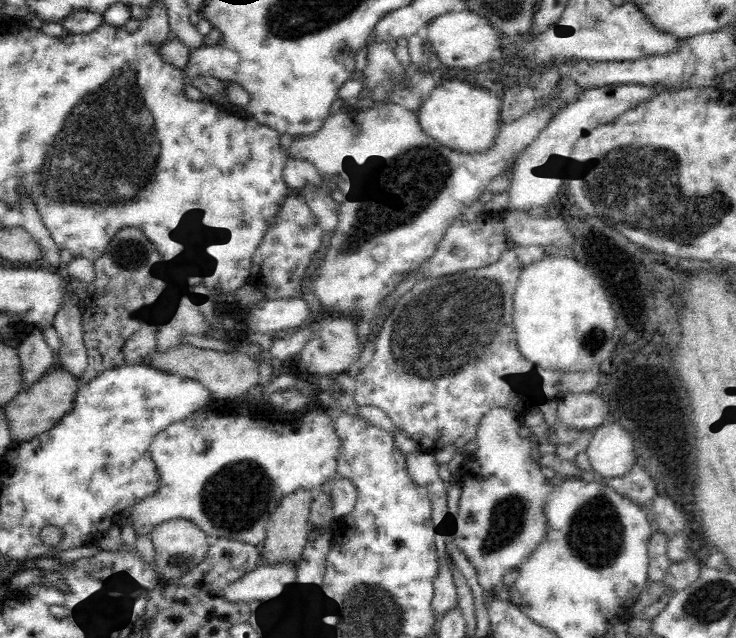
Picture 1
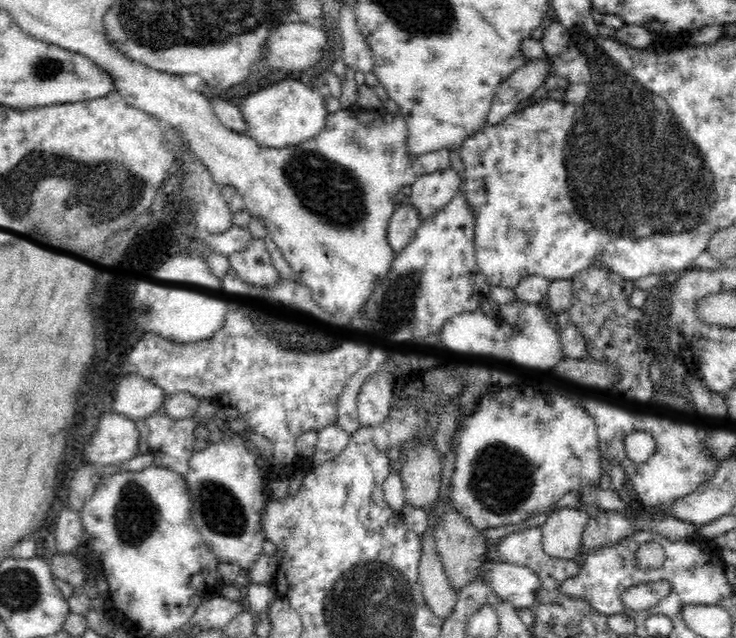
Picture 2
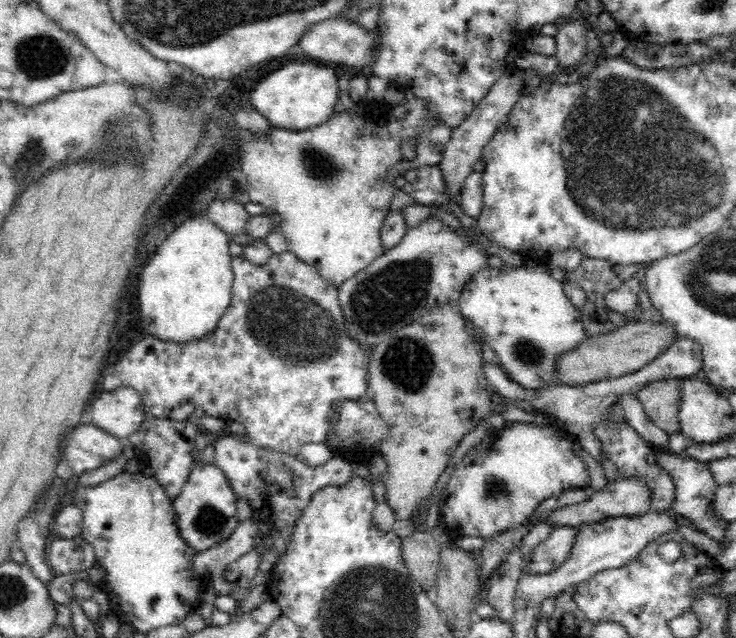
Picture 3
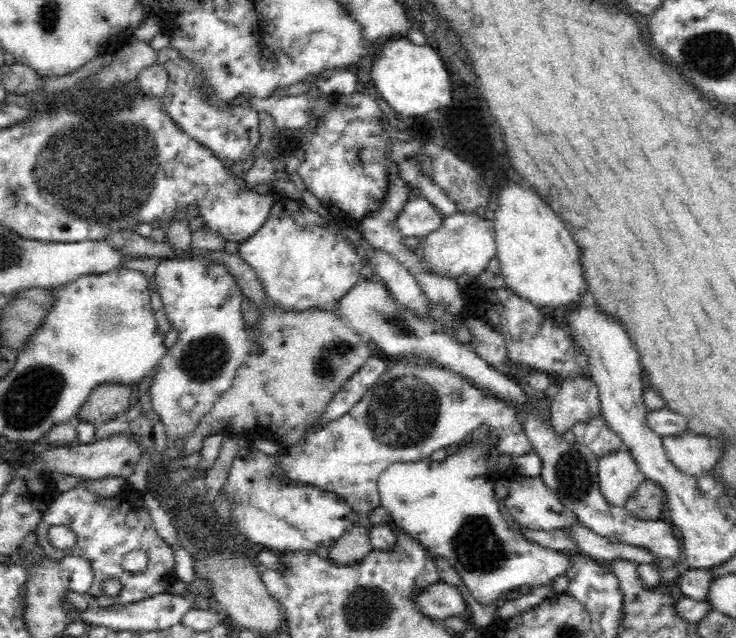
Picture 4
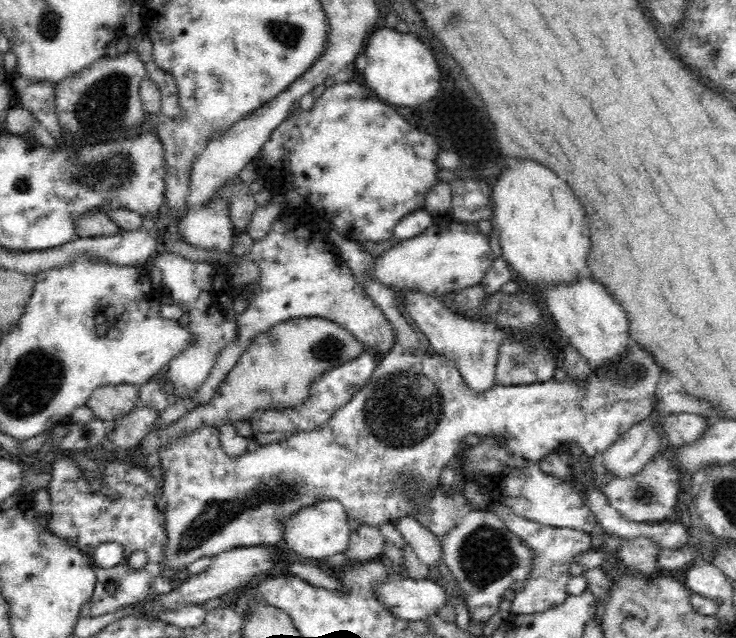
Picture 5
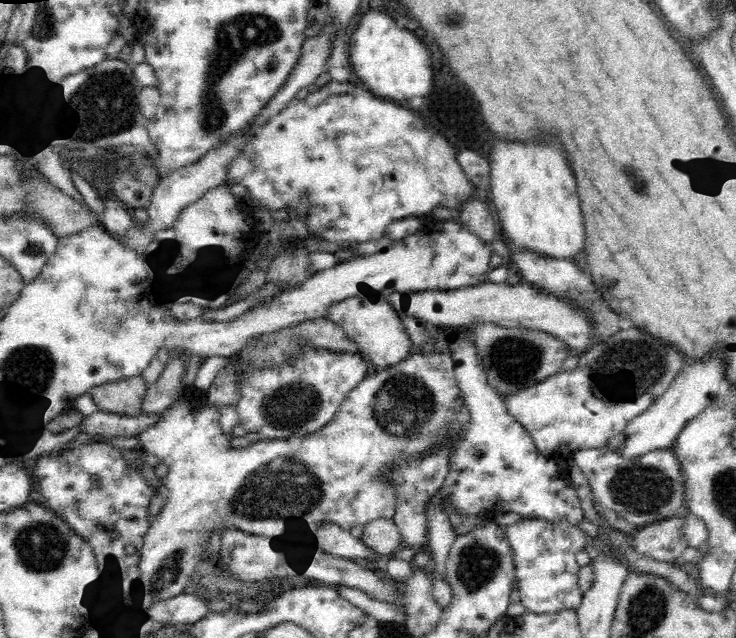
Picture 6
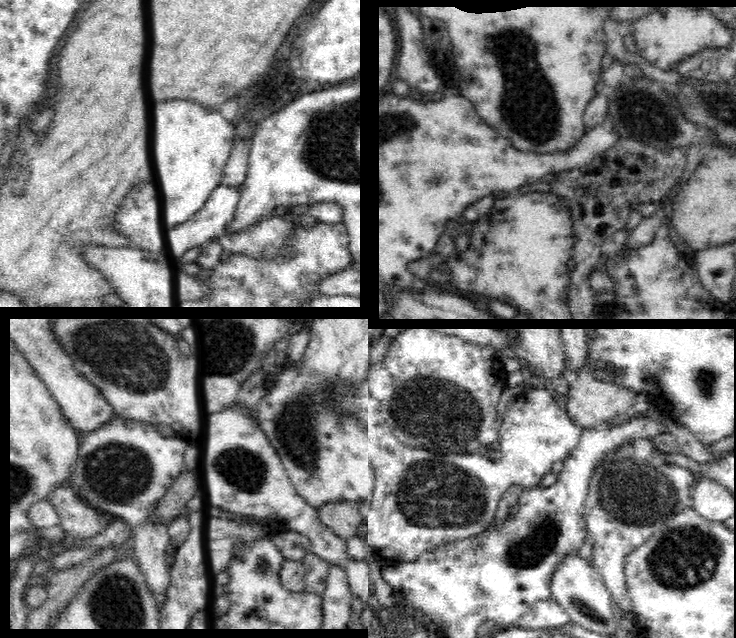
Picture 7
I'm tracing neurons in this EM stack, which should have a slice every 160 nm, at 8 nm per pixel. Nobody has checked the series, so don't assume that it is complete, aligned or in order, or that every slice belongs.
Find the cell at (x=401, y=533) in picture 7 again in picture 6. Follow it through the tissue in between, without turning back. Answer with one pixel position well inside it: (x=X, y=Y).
(x=281, y=489)

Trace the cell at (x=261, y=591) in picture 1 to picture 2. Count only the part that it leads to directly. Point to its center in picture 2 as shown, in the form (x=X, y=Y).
(x=513, y=585)

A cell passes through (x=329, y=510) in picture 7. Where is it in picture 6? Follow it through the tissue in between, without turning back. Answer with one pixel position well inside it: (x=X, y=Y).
(x=382, y=536)

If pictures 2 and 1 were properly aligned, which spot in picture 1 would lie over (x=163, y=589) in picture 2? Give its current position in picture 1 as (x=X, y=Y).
(x=574, y=596)

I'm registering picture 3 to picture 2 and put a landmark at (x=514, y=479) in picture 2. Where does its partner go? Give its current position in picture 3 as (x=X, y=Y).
(x=510, y=494)

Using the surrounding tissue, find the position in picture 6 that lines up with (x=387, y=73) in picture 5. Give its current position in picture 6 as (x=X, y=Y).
(x=387, y=73)

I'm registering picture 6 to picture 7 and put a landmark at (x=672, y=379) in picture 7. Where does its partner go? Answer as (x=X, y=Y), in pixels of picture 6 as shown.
(x=56, y=370)

